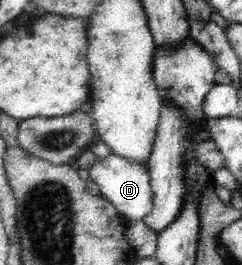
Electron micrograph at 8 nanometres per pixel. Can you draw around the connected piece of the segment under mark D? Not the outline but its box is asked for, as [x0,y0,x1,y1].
[88,154,153,220]

